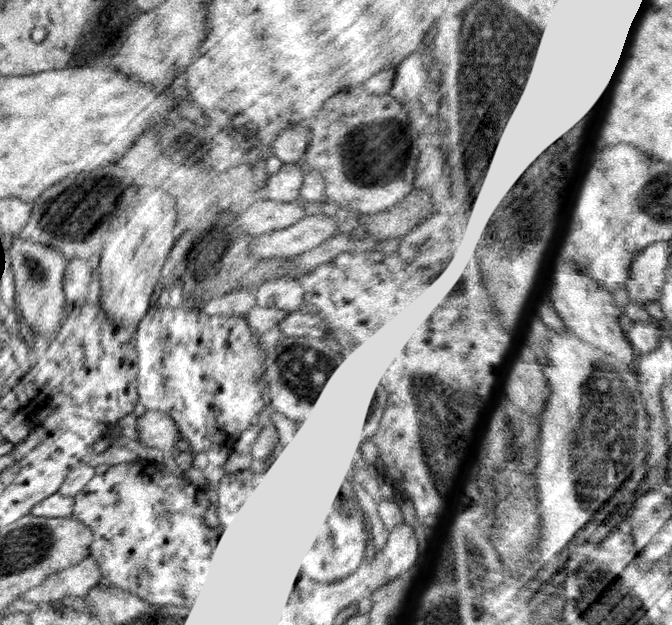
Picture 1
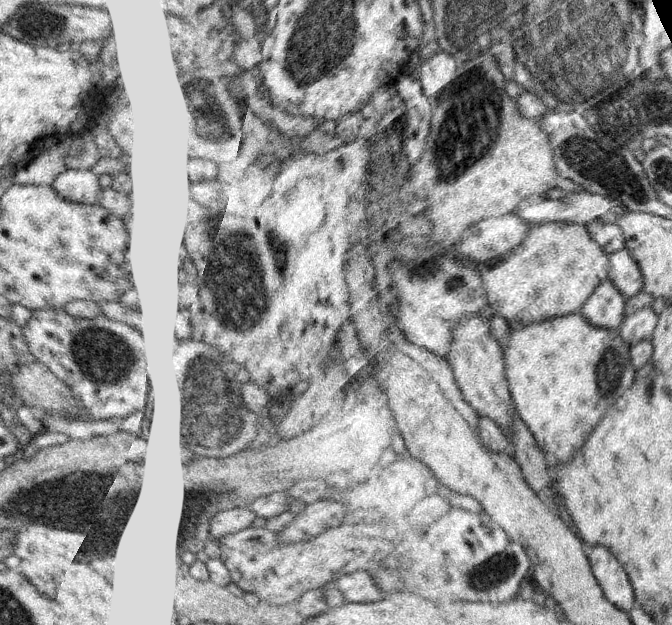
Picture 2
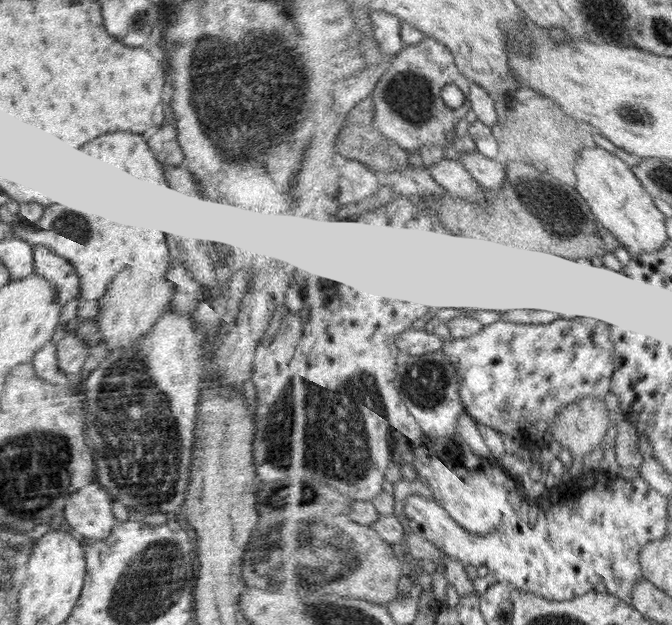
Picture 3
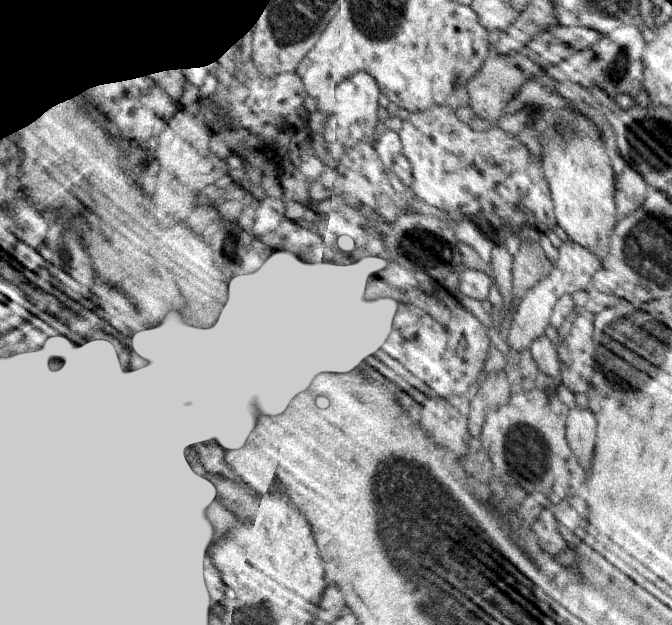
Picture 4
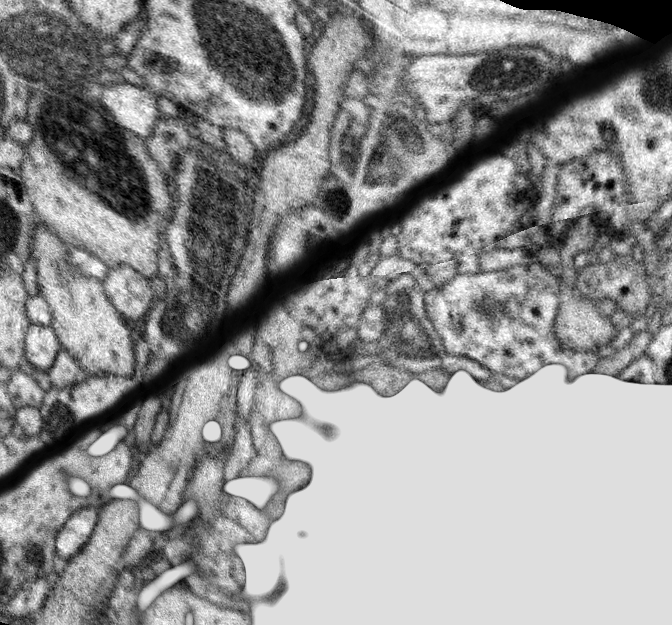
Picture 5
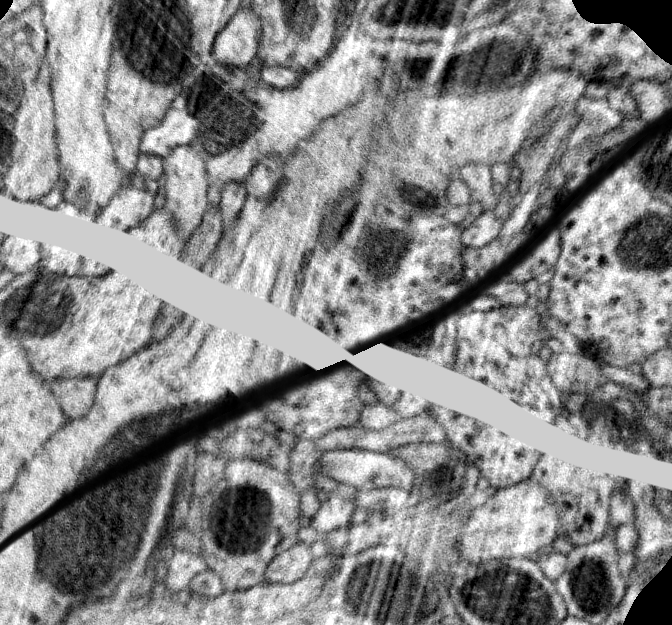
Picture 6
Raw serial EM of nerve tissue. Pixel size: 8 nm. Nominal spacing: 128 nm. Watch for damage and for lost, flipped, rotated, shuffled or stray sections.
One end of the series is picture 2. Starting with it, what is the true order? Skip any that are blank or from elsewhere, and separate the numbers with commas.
2, 5, 3, 1, 6, 4

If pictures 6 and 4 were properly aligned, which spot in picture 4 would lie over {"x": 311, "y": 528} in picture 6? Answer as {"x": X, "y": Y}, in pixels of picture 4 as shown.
{"x": 557, "y": 393}

